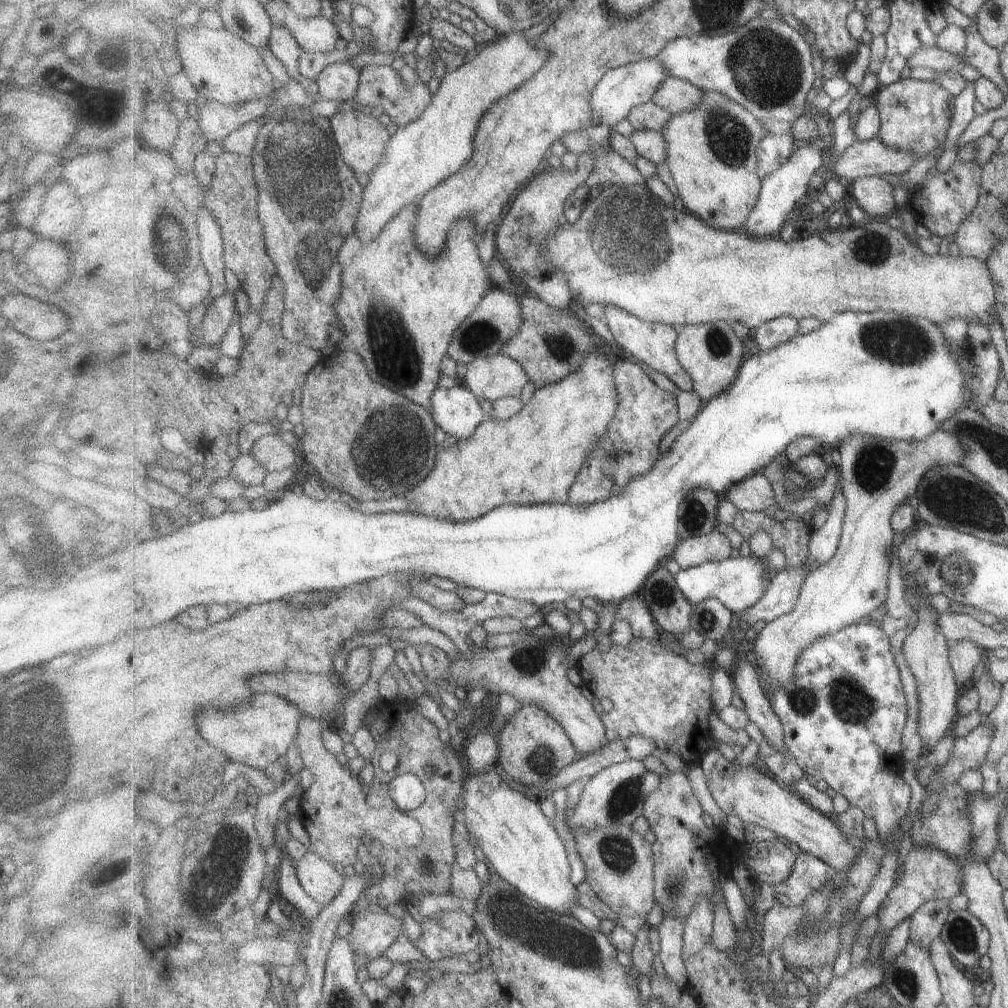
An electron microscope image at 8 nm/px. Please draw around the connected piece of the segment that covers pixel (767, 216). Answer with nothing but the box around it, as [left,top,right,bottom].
[741,142,824,237]

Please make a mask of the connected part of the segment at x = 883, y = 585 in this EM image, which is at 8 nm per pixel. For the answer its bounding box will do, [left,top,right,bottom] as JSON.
[754,430,968,689]

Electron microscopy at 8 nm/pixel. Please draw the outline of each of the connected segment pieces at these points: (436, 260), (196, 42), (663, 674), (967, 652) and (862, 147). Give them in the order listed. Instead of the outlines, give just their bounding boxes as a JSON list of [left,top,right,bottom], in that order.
[[334,200,493,410],[179,26,276,104],[578,637,716,766],[950,639,986,690],[827,136,919,181]]

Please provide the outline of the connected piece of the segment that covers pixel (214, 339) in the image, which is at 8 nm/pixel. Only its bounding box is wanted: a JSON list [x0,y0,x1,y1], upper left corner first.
[192,292,237,346]

